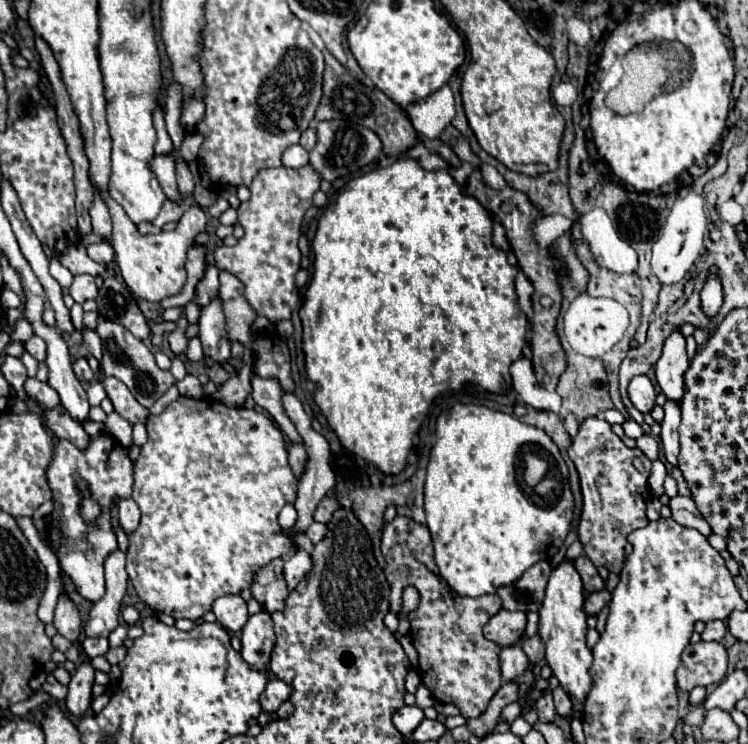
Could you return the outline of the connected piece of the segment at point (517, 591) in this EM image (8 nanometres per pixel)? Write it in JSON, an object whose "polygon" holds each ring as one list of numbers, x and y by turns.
{"polygon":[[546,560,536,562,514,584,498,590,498,596,502,598,502,606,506,610,536,612,538,606,542,604,548,576,550,576,550,564]]}

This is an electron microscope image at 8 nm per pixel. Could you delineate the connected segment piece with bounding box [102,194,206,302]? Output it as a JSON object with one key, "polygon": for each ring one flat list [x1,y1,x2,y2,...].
{"polygon":[[102,194,106,198,110,216,112,216,112,226,114,226,114,236,112,236,112,248,116,252,118,268,120,274,126,282,126,286,140,298,148,302,160,302,166,296,178,294,184,284,186,284,186,250,194,244,194,236,206,228,206,214,198,204,192,204,184,210,176,230,172,232,160,232,160,234,148,234,142,236,136,228,134,222,126,216,122,206,114,202,108,194]]}

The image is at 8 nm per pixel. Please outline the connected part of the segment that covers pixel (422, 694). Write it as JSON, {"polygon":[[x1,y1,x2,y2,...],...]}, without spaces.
{"polygon":[[420,684,420,686,418,686,418,690,416,690,416,704,418,704,420,708,434,706,434,698,432,698,432,694,426,690,426,686,423,684]]}

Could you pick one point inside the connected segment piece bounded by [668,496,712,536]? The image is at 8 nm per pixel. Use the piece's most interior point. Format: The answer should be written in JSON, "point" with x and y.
{"point":[684,511]}

